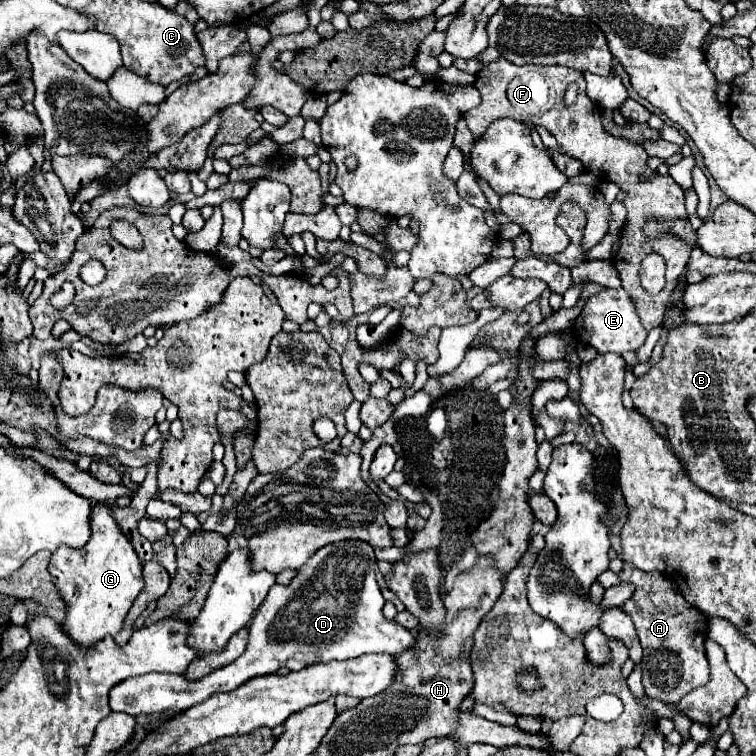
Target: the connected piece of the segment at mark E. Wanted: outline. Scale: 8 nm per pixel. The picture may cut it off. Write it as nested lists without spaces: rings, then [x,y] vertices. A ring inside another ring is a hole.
[[[619,288],[619,290],[599,292],[585,302],[581,314],[577,316],[577,320],[573,324],[573,336],[579,342],[585,342],[585,344],[597,348],[599,354],[605,354],[605,352],[623,354],[627,350],[639,350],[645,344],[647,330],[643,328],[637,312],[633,308],[631,296]]]

